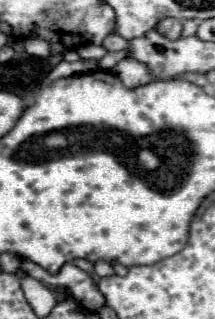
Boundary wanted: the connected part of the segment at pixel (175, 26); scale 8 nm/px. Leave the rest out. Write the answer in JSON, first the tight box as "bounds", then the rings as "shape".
{"bounds":[158,19,182,41],"shape":[[[164,19],[164,21],[160,21],[158,33],[166,35],[168,39],[172,39],[172,41],[178,39],[180,31],[182,31],[182,21],[178,21],[178,19]]]}

